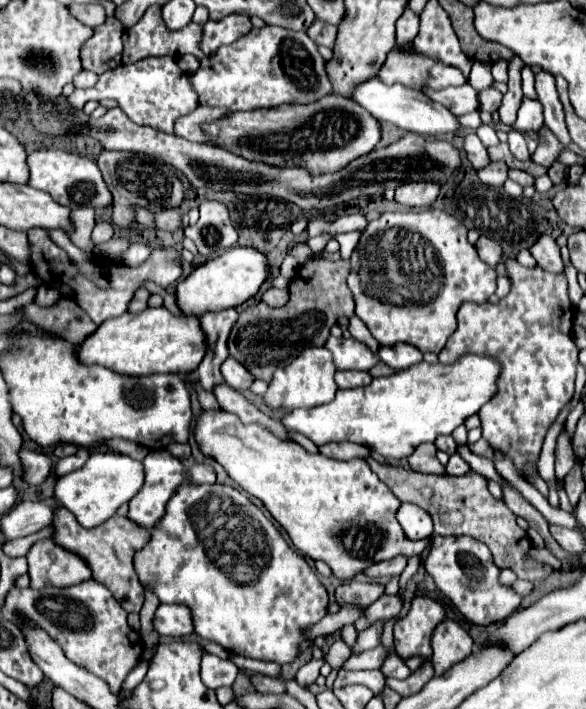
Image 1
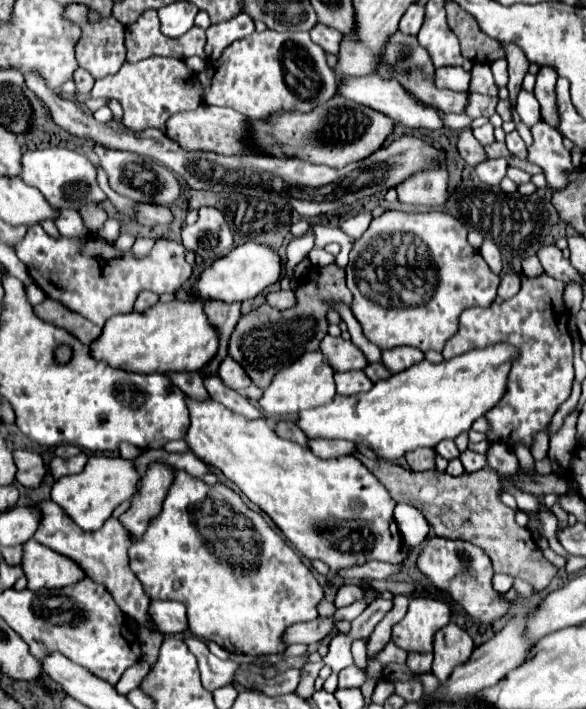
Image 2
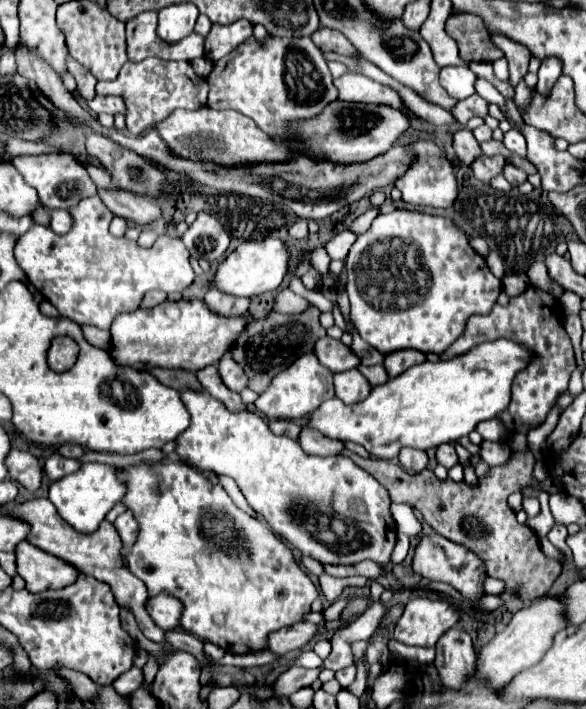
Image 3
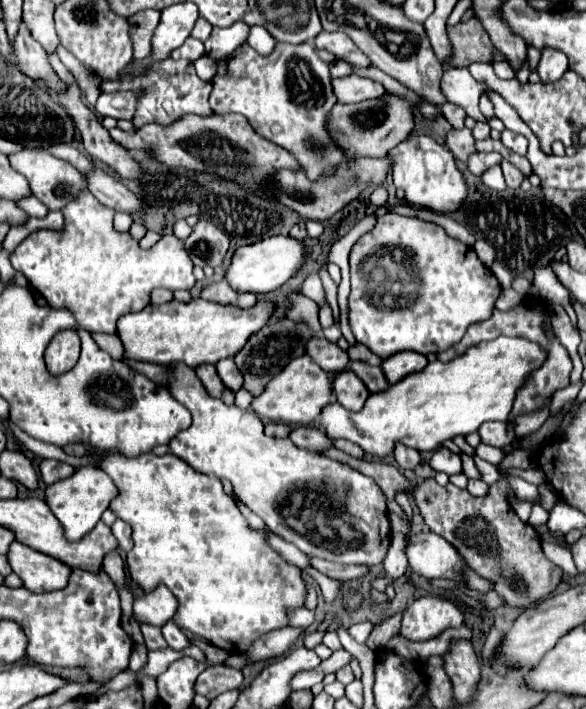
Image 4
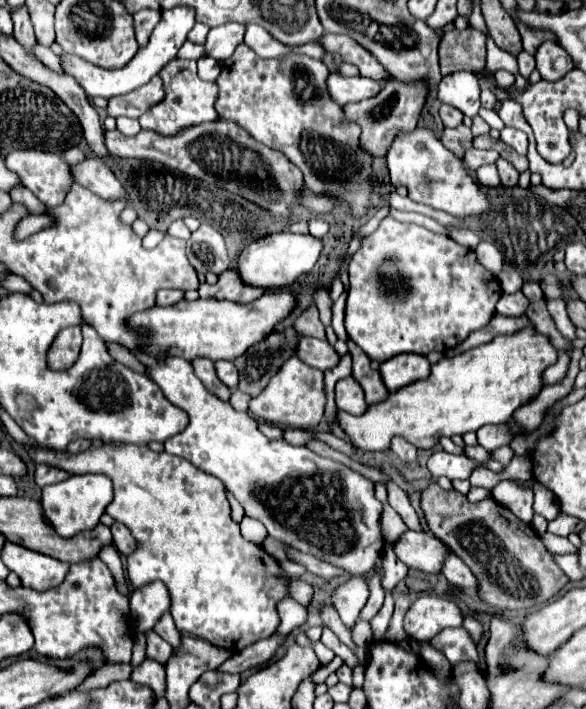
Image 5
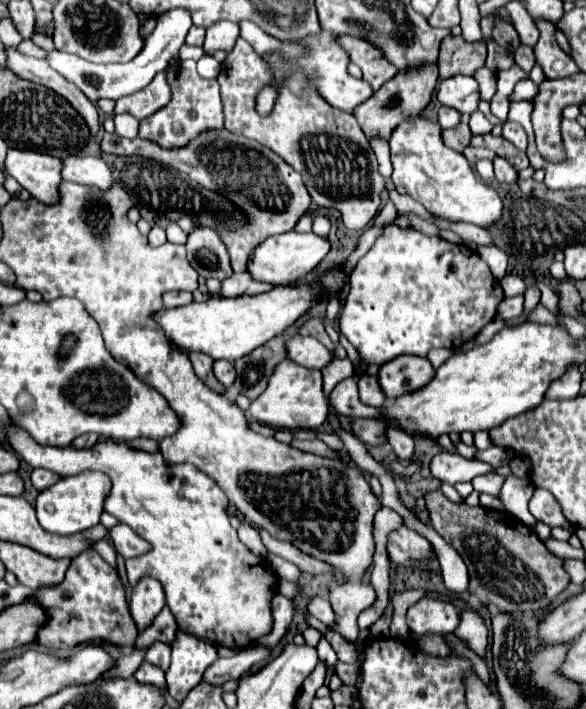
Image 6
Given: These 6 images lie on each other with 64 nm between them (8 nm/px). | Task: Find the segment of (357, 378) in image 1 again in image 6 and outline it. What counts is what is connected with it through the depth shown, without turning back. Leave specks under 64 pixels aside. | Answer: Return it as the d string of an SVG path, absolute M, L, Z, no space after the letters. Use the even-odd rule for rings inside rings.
M354 378L342 380L328 396L330 406L340 416L352 416L352 418L378 418L380 410L372 406L364 406L358 398L358 386Z

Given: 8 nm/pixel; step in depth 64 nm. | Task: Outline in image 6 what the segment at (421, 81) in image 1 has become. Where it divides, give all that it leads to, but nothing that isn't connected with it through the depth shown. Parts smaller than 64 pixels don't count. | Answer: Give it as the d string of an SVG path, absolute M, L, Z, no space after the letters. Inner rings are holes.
M452 76L448 80L440 80L438 84L438 100L440 104L454 108L462 114L470 114L478 108L478 84L472 76Z

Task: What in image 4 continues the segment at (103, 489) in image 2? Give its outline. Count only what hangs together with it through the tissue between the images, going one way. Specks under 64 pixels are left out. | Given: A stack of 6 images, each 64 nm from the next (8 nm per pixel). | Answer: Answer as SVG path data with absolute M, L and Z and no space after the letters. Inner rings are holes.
M82 466L70 478L46 486L44 502L62 524L64 536L68 540L78 540L78 536L86 536L98 524L102 512L108 508L108 504L114 498L116 498L116 488L112 484L112 478L94 466Z

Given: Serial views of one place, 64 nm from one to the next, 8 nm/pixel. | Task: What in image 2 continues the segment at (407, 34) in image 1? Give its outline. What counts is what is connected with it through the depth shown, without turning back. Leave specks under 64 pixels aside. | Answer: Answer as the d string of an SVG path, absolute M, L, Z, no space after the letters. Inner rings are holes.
M416 2L416 4L412 4L412 6L406 10L406 14L402 16L402 20L400 20L400 30L402 30L402 32L408 32L408 34L418 34L422 22L424 22L424 6Z

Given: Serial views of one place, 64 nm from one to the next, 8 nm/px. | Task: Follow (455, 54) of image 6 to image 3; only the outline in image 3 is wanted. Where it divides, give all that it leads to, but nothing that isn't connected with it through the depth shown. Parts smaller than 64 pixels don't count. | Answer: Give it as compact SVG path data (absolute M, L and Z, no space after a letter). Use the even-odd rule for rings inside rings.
M476 14L450 16L446 32L456 40L464 62L494 62L502 58L502 52L492 44L484 22Z

